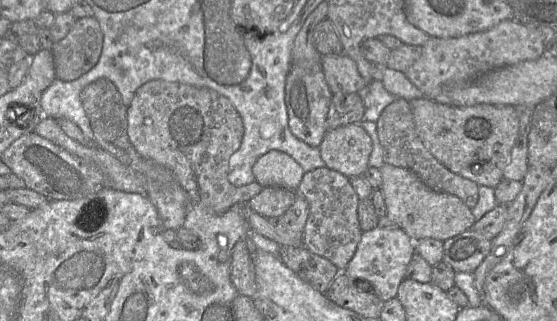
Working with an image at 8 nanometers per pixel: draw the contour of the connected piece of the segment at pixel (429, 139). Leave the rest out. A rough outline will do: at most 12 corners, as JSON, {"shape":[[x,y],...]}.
{"shape":[[409,103],[446,168],[495,188],[519,135],[518,108]]}

